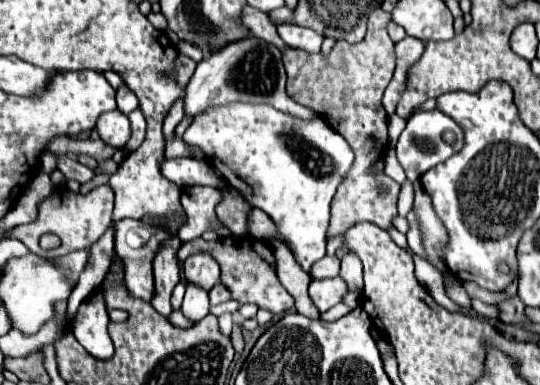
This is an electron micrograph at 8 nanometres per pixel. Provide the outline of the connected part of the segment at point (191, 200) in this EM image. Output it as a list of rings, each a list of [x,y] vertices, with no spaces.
[[[194,185],[184,188],[181,196],[180,201],[186,209],[186,215],[188,215],[188,225],[192,221],[190,229],[208,231],[210,227],[214,227],[212,225],[216,221],[214,207],[220,201],[219,188]]]

